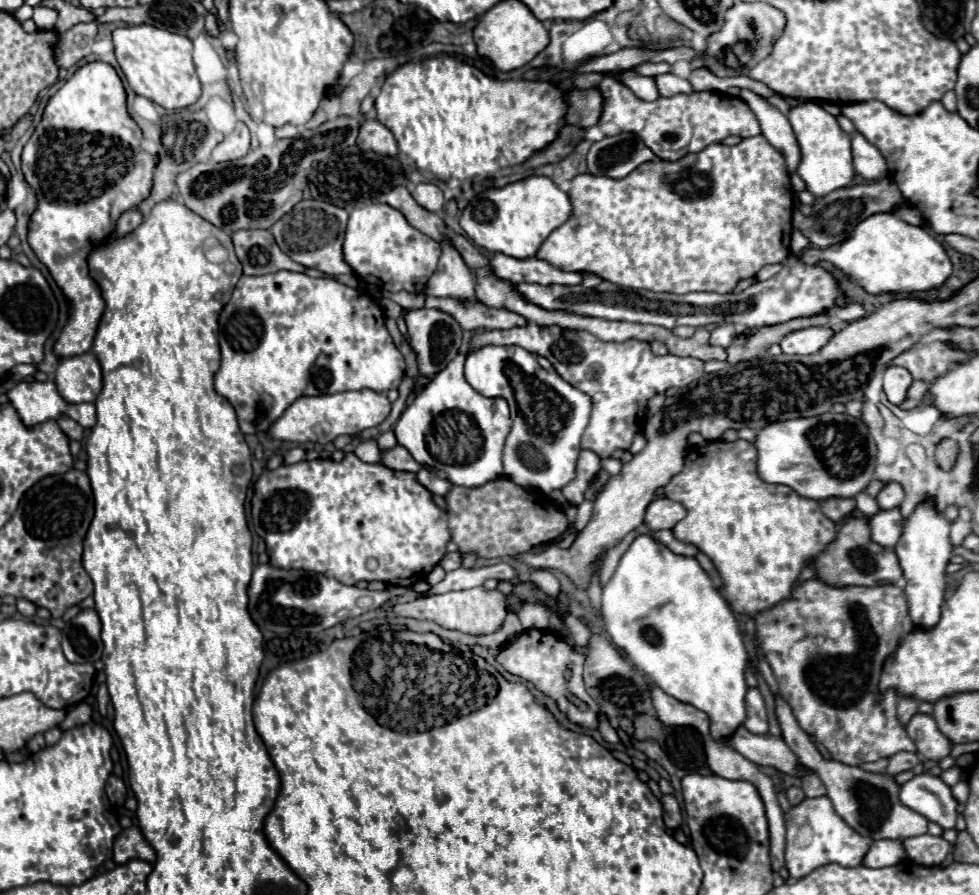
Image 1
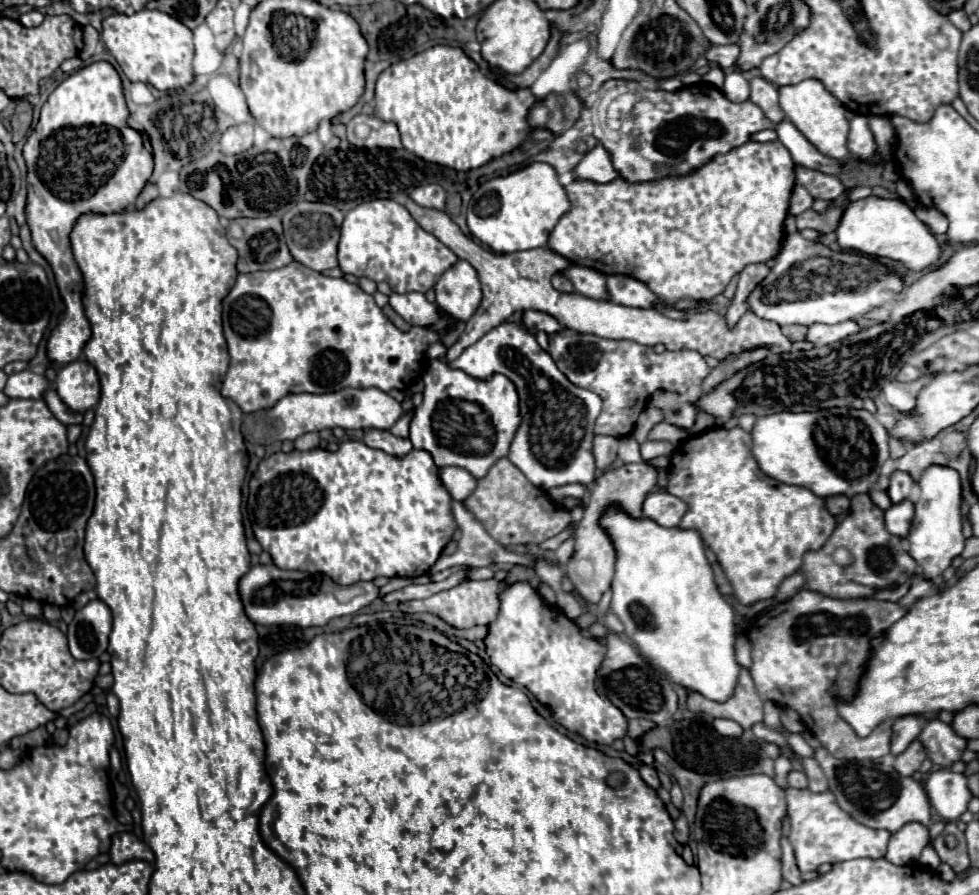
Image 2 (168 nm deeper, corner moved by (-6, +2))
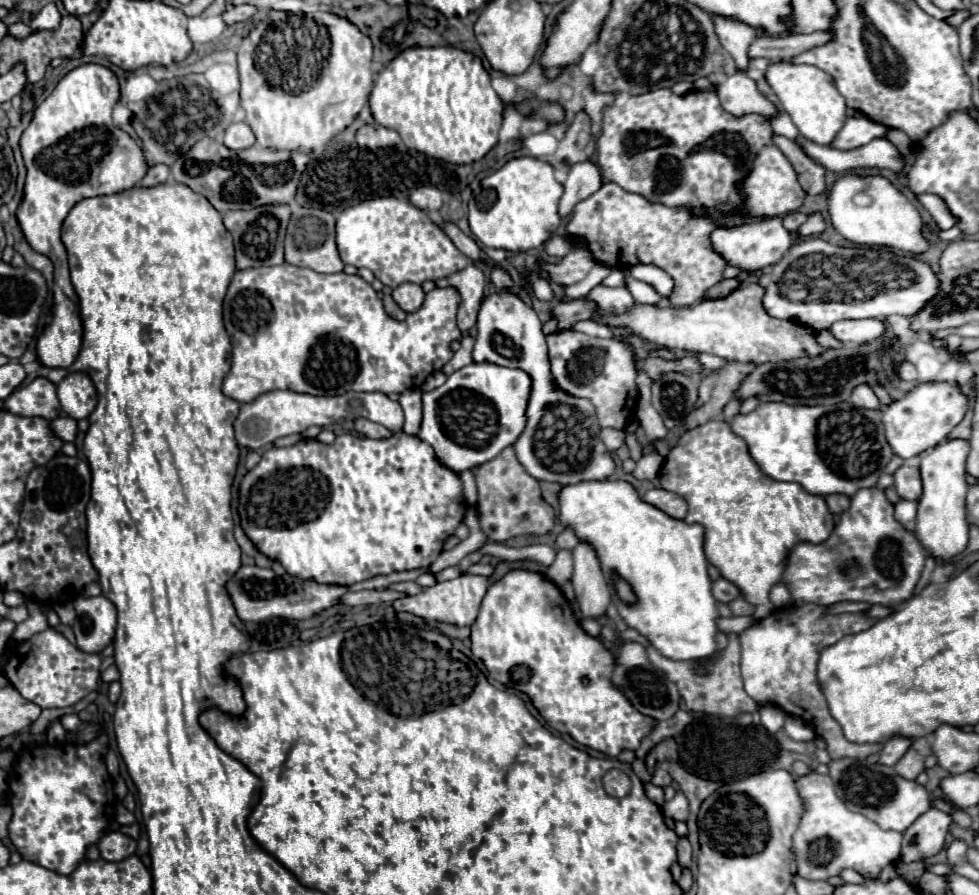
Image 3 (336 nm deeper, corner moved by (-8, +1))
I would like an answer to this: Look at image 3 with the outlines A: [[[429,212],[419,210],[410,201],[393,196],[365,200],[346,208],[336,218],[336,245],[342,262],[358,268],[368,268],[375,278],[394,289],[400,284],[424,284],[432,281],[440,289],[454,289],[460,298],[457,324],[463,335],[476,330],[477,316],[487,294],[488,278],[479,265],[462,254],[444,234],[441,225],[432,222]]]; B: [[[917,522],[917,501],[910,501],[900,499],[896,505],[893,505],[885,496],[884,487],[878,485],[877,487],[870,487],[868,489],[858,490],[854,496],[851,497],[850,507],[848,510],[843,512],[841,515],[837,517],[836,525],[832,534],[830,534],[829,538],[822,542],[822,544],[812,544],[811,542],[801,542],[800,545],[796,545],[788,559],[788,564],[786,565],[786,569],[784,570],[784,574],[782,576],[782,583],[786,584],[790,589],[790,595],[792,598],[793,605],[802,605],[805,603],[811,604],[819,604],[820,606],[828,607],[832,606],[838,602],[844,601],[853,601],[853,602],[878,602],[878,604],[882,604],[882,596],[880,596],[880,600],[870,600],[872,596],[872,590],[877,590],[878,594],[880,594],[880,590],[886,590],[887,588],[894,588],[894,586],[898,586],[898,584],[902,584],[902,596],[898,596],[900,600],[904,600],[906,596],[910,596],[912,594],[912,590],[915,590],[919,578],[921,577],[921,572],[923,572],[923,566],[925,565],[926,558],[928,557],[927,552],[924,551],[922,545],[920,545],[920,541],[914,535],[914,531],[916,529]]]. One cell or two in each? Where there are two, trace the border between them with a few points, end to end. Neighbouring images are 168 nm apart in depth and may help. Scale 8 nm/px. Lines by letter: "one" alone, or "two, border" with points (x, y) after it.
A: two, border (470, 263), (458, 271), (441, 277), (435, 282)
B: two, border (894, 505), (893, 517), (913, 533)

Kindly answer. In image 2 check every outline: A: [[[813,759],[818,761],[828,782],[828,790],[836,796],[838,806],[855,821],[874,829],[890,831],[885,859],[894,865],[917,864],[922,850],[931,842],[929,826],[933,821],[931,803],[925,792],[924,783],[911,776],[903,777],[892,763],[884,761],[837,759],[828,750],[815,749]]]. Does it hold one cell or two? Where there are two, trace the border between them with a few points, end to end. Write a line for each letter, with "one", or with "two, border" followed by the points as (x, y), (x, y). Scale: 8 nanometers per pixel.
A: two, border (928, 826), (912, 821), (904, 824), (891, 834)

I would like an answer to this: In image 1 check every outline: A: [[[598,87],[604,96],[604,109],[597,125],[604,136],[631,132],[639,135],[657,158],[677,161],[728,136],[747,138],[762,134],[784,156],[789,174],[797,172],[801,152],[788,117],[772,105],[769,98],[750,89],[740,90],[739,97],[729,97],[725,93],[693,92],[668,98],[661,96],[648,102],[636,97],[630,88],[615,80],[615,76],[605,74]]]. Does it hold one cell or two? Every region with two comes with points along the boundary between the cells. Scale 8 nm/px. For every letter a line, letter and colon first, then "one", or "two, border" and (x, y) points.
A: two, border (738, 97), (747, 104), (755, 116), (761, 133)

